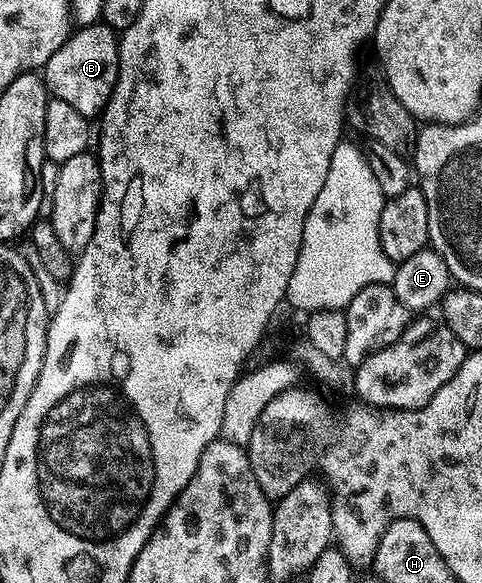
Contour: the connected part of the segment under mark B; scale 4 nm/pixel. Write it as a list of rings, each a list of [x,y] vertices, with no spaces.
[[[97,21],[73,30],[68,40],[46,61],[42,68],[42,78],[48,86],[51,98],[66,101],[73,109],[78,109],[82,117],[95,120],[110,101],[114,85],[120,76],[120,45],[117,32]]]

